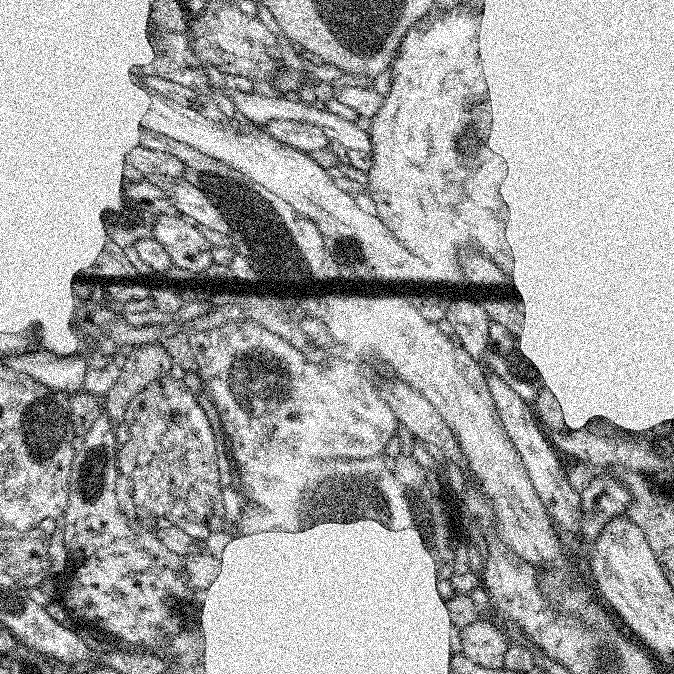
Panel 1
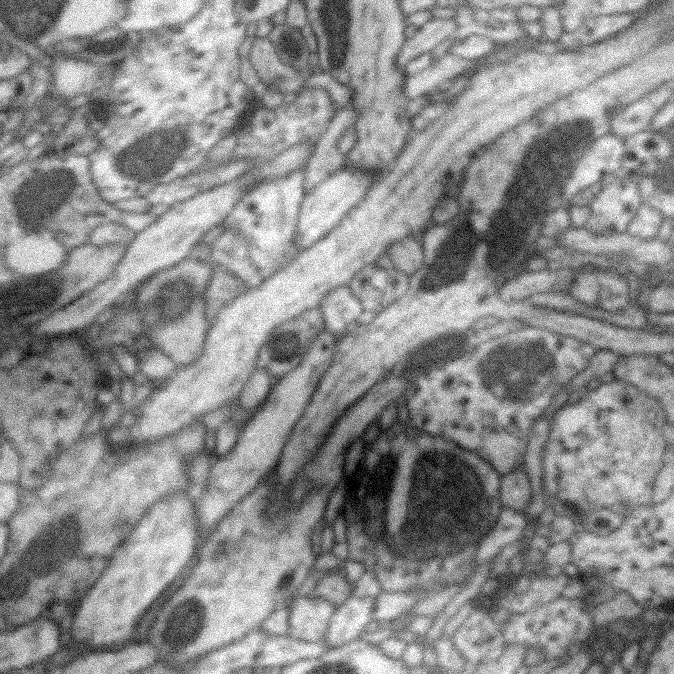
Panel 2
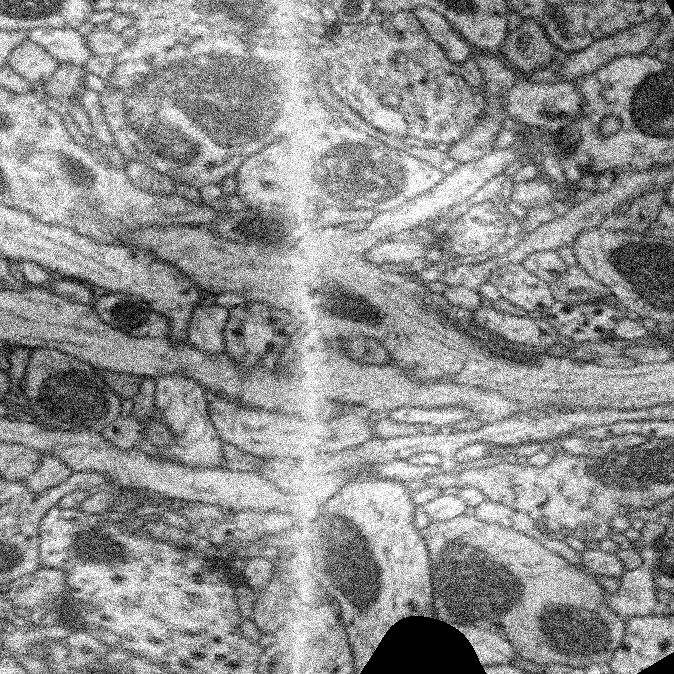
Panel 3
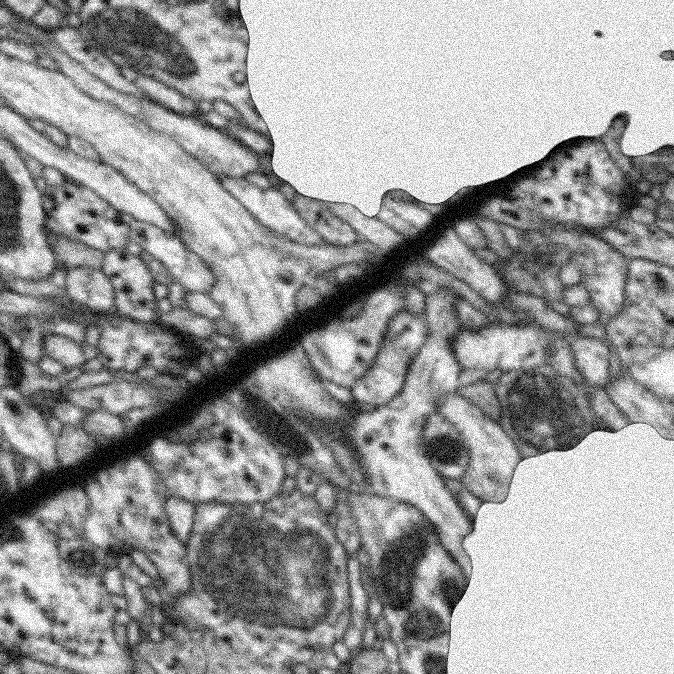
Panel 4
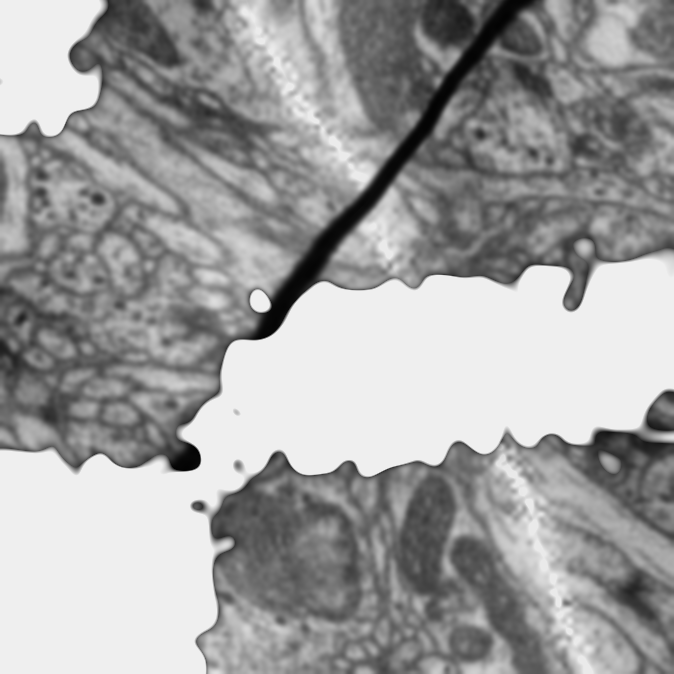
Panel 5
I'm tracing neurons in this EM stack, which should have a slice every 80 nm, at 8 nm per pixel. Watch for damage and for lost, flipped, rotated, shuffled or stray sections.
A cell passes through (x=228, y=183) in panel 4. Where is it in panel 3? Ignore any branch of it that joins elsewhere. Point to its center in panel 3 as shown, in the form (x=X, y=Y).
(x=450, y=415)

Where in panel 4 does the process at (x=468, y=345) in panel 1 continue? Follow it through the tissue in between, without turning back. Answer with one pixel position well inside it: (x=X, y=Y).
(x=407, y=333)

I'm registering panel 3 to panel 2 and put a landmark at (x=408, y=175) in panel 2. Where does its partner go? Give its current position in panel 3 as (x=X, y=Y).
(x=347, y=388)

